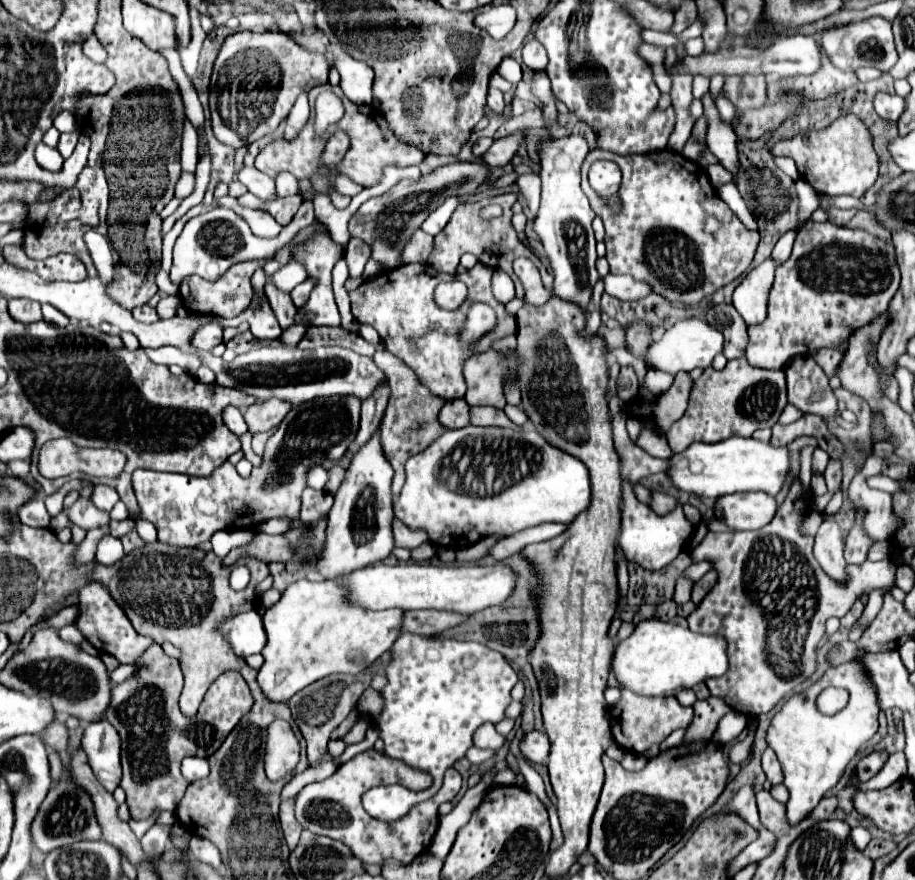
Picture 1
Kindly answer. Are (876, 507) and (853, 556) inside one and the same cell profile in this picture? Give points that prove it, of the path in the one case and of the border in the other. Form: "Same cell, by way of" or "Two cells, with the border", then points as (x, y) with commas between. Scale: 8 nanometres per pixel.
Two cells, with the border (855, 508), (866, 508), (864, 529), (865, 532), (869, 534), (869, 537), (873, 538), (873, 540), (875, 540), (876, 542)

